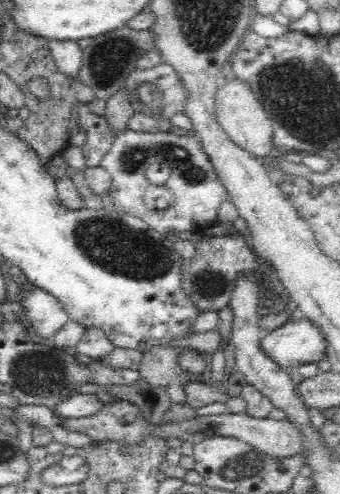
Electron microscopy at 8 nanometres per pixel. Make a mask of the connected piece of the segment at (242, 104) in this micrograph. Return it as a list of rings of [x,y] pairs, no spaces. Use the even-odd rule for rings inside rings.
[[[221,79],[213,99],[216,104],[217,123],[233,143],[260,161],[273,155],[272,150],[276,147],[272,141],[274,128],[271,119],[266,115],[263,105],[245,82]]]

